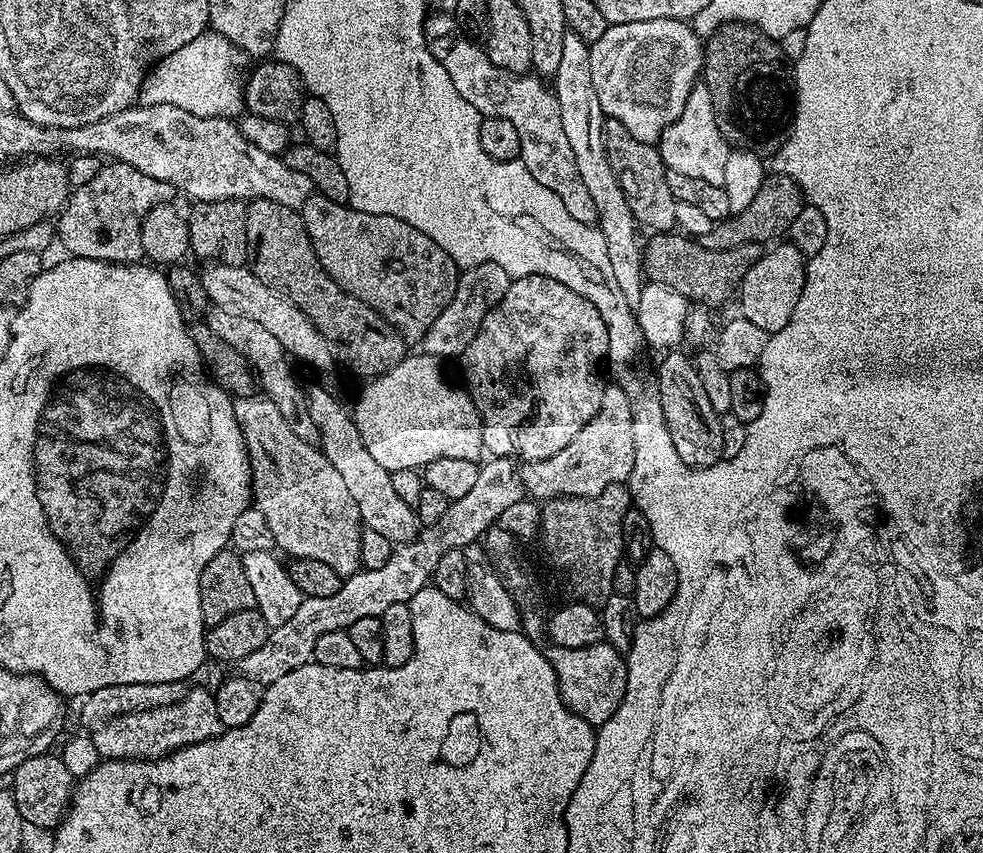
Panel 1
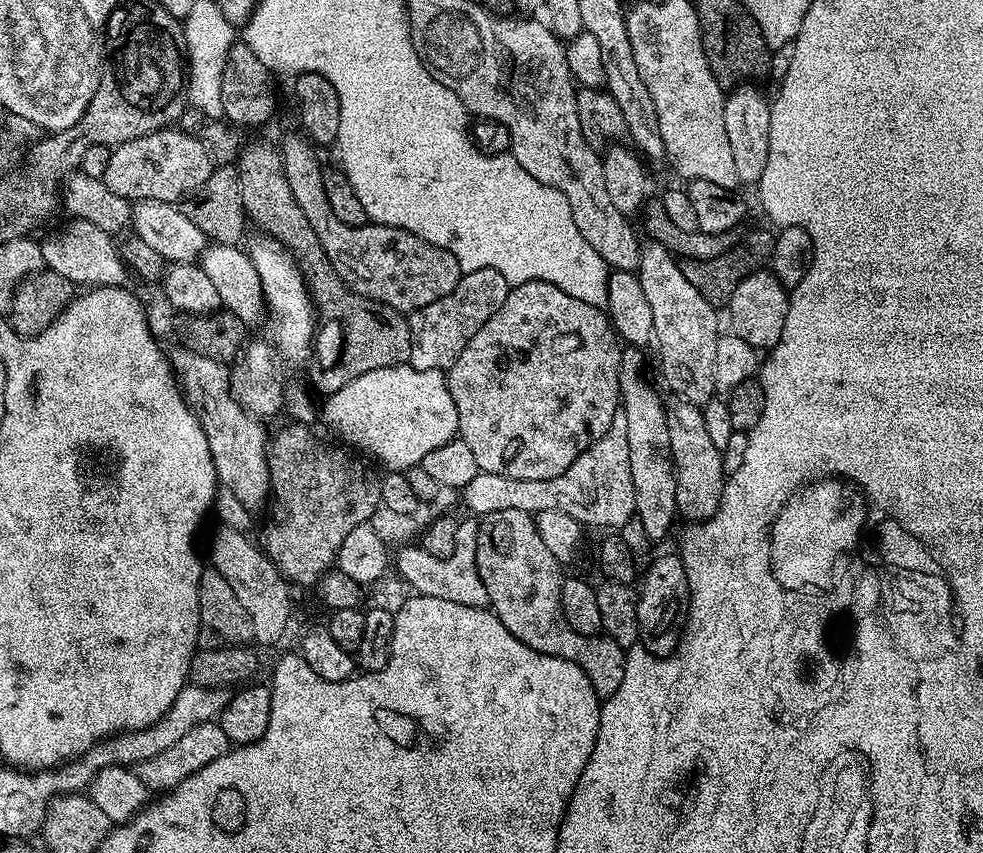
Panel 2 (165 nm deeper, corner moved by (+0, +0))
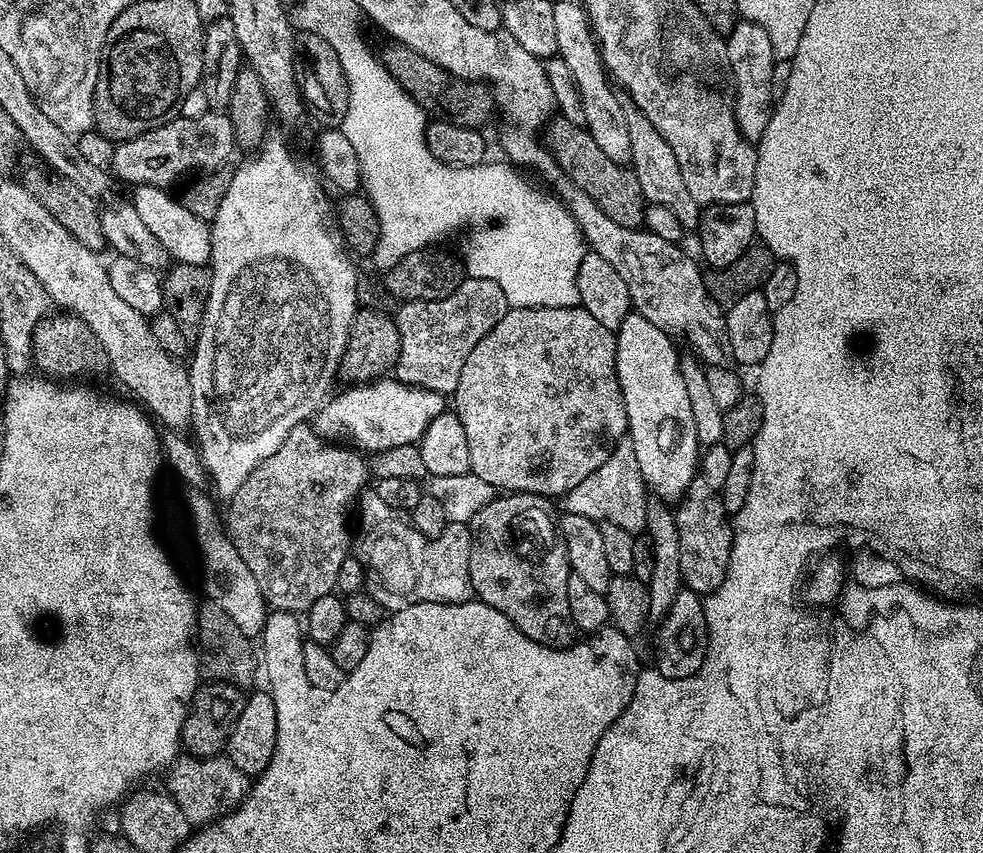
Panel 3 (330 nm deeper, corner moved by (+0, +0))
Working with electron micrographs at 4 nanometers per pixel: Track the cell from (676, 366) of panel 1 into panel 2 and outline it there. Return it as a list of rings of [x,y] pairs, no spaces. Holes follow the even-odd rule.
[[[676,402],[673,408],[671,406],[667,409],[667,415],[670,432],[670,450],[672,451],[673,466],[677,480],[677,513],[681,517],[685,516],[685,521],[703,522],[716,513],[720,505],[720,499],[724,493],[726,473],[722,466],[721,449],[716,448],[714,441],[709,437],[706,431],[703,411],[697,405]]]

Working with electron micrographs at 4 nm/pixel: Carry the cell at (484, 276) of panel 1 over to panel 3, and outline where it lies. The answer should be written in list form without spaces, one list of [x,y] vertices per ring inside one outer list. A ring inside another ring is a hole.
[[[465,278],[446,298],[405,300],[394,312],[400,353],[394,369],[395,379],[410,387],[424,388],[441,394],[455,393],[462,366],[470,350],[490,334],[510,305],[493,280]]]

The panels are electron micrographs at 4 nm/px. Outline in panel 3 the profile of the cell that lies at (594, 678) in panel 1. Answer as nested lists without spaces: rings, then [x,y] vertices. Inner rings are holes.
[[[510,492],[497,495],[496,499],[482,506],[470,525],[470,582],[475,599],[486,606],[494,606],[498,614],[506,614],[526,638],[551,648],[566,648],[573,643],[578,629],[570,618],[570,601],[566,599],[566,582],[570,575],[568,555],[548,504],[545,497],[532,492]]]

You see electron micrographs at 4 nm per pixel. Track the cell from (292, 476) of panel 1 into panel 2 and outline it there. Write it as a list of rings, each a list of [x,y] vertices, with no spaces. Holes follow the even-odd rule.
[[[176,346],[170,352],[170,363],[184,401],[190,405],[206,434],[219,483],[229,488],[238,497],[238,502],[250,510],[257,510],[264,503],[267,505],[273,486],[264,428],[260,425],[263,423],[232,395],[229,369],[221,361],[206,358],[183,346]]]

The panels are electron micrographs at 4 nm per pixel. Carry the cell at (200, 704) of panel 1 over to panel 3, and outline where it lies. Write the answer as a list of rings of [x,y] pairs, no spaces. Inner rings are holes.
[[[224,754],[202,757],[181,755],[167,769],[167,776],[167,795],[178,802],[182,814],[186,814],[192,826],[203,826],[221,816],[227,816],[243,802],[250,787],[249,776],[242,774],[242,770],[238,770],[238,766],[234,766],[234,762],[230,762]]]

